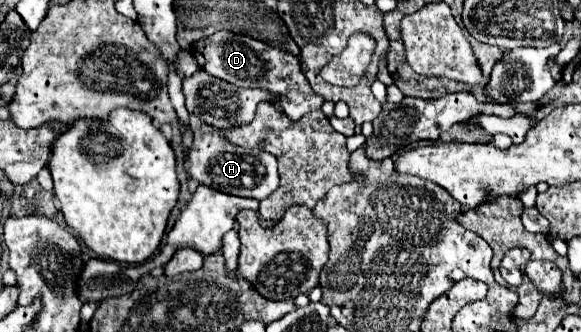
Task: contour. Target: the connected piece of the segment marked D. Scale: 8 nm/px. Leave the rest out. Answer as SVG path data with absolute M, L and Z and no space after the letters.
M217 31L205 39L195 41L191 45L191 53L209 75L225 79L237 87L259 87L269 91L275 97L275 105L281 107L281 111L285 111L291 121L299 121L303 115L321 109L325 101L319 95L313 95L313 89L309 87L309 81L305 79L297 57L259 43L253 37L231 31Z

